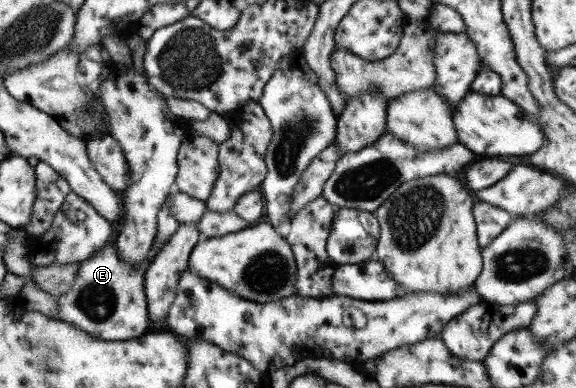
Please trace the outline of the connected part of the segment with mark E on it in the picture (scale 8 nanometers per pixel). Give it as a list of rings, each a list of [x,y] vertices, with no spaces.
[[[170,193],[157,215],[157,233],[149,251],[149,258],[134,267],[121,260],[114,243],[102,246],[102,249],[86,261],[82,261],[72,287],[66,294],[57,298],[58,319],[70,322],[89,335],[105,341],[137,339],[148,332],[150,313],[148,313],[148,301],[144,289],[146,268],[159,252],[157,247],[165,245],[179,226],[179,223],[169,214],[168,205],[170,205]]]

